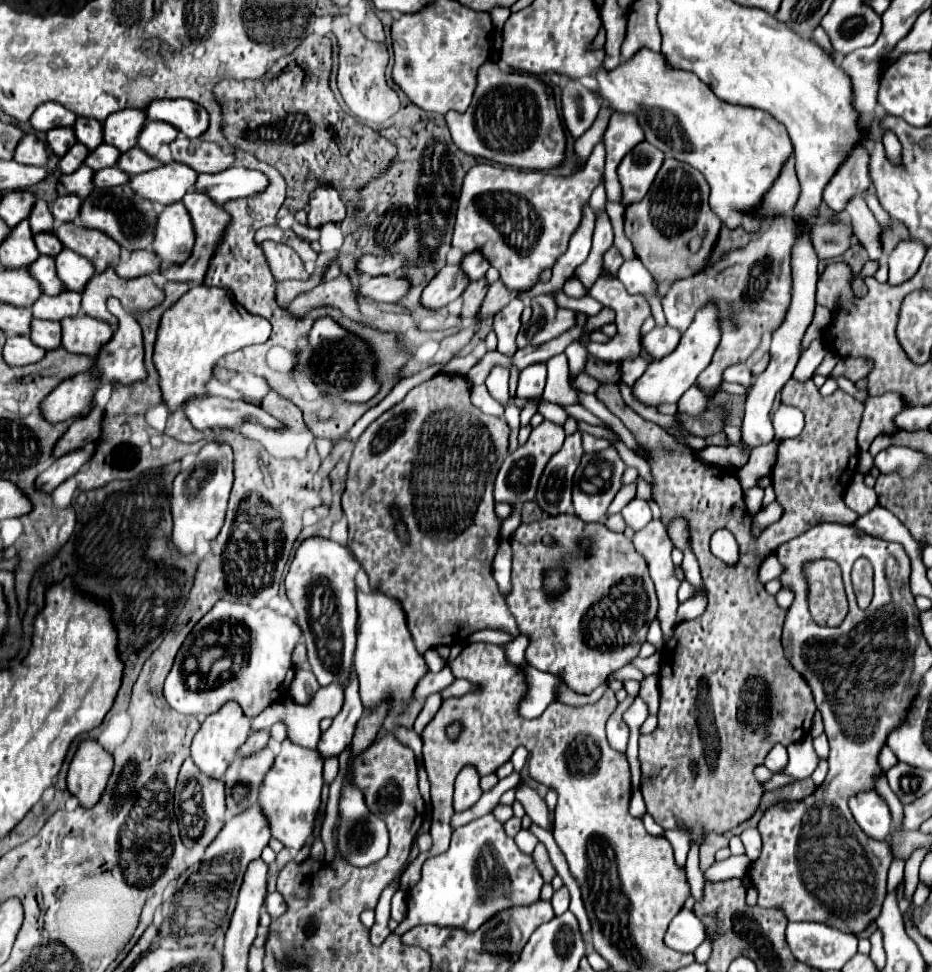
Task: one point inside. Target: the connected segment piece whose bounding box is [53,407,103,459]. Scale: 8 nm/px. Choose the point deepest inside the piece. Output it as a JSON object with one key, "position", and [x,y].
{"position":[83,432]}

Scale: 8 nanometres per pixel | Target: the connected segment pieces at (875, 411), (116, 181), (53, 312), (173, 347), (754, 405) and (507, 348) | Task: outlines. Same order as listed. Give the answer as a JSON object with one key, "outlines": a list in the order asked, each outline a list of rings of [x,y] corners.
{"outlines":[[[[887,393],[881,397],[869,397],[865,401],[865,411],[861,419],[857,443],[861,452],[868,451],[870,444],[881,433],[893,433],[893,417],[903,409],[903,401],[897,393]]],[[[107,167],[101,169],[93,175],[93,185],[95,187],[113,187],[113,185],[125,185],[129,181],[129,175],[123,173],[117,167]]],[[[61,291],[61,295],[41,295],[31,307],[33,317],[61,321],[63,317],[73,317],[81,313],[81,297],[75,291]]],[[[197,285],[189,289],[173,307],[161,315],[153,361],[161,375],[161,391],[169,411],[179,409],[189,397],[205,395],[205,383],[211,379],[215,361],[247,345],[265,343],[271,323],[265,317],[245,311],[227,289]]],[[[801,237],[799,243],[793,247],[791,263],[793,263],[793,299],[791,299],[785,321],[773,333],[769,367],[755,379],[753,389],[747,395],[747,407],[745,407],[745,417],[743,417],[741,431],[743,431],[743,441],[749,447],[759,447],[759,445],[765,445],[765,443],[773,441],[773,423],[771,423],[769,413],[771,413],[775,395],[781,391],[785,381],[789,381],[789,377],[793,375],[793,369],[795,369],[795,365],[797,365],[797,361],[801,357],[803,333],[809,327],[809,323],[813,319],[813,311],[815,311],[815,283],[819,279],[819,273],[817,273],[819,259],[817,259],[811,243],[807,241],[807,237]]],[[[513,299],[507,307],[503,307],[503,311],[495,317],[495,323],[493,323],[493,329],[497,333],[497,339],[499,339],[499,345],[497,345],[497,351],[505,353],[505,355],[511,355],[517,351],[515,347],[515,337],[517,337],[517,331],[521,327],[521,313],[523,313],[523,301],[521,299]]]]}

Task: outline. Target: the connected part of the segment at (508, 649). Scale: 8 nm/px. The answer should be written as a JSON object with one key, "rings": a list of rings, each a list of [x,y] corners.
{"rings":[[[519,635],[519,637],[515,637],[513,641],[505,643],[503,649],[505,649],[505,655],[507,655],[509,663],[513,663],[513,665],[517,665],[517,667],[525,667],[523,653],[525,653],[527,645],[529,645],[529,641],[527,641],[525,635]]]}

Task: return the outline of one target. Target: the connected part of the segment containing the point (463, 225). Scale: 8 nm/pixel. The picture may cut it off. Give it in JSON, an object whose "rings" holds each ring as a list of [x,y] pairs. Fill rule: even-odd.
{"rings":[[[597,143],[587,159],[587,167],[571,177],[555,177],[541,171],[521,171],[503,169],[495,165],[475,165],[467,171],[459,195],[457,223],[453,233],[453,245],[461,249],[463,255],[479,251],[485,255],[491,267],[499,271],[499,279],[509,287],[509,291],[529,291],[537,281],[541,281],[543,269],[553,269],[557,259],[567,251],[571,235],[577,231],[583,219],[583,207],[589,203],[593,189],[603,179],[605,167],[605,147]]]}

